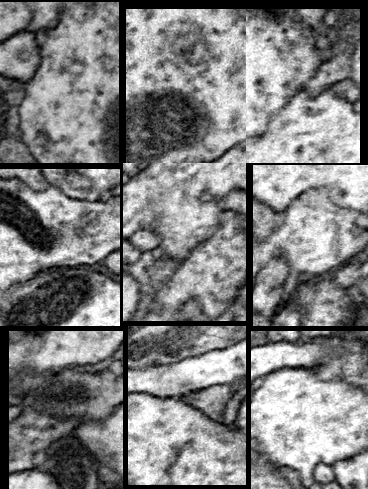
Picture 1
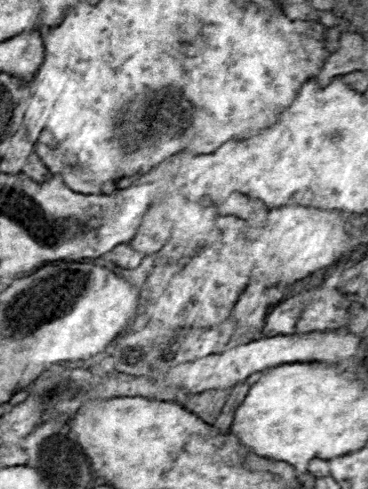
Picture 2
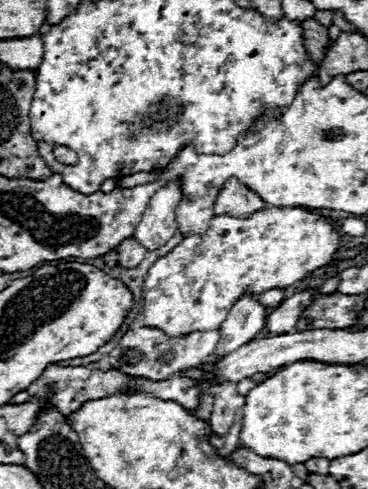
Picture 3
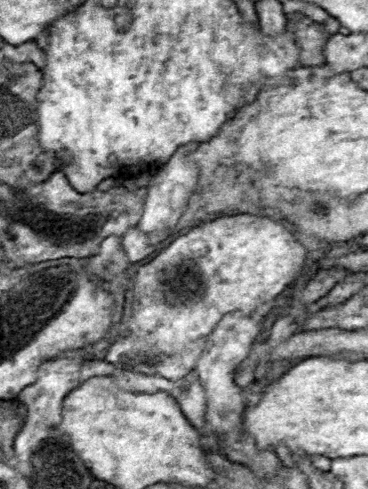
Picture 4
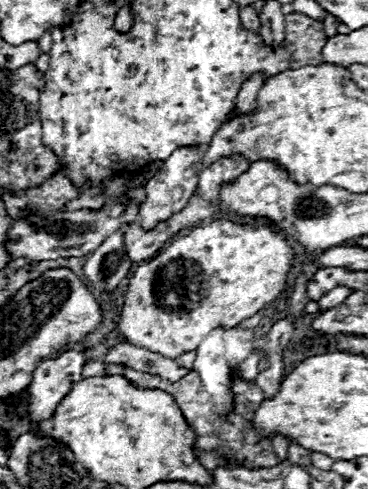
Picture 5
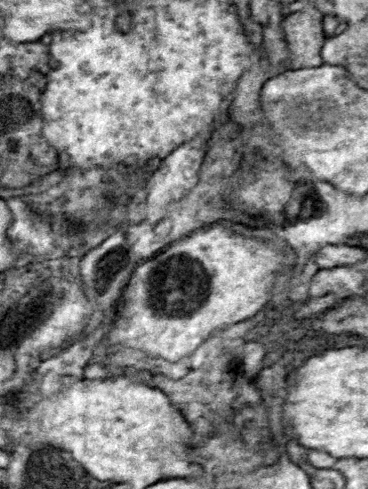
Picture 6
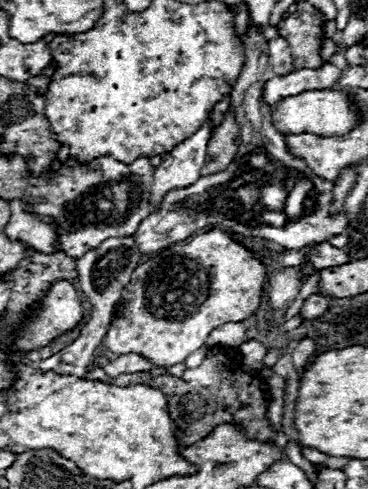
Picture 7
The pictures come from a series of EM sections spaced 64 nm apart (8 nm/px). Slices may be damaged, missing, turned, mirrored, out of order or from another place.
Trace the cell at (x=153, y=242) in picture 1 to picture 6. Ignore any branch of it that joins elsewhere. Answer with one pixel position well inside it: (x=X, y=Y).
(x=178, y=173)

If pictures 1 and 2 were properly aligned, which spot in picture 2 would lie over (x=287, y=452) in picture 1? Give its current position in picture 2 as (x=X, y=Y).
(x=282, y=447)

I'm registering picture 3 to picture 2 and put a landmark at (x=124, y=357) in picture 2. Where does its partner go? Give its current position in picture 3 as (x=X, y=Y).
(x=124, y=357)

